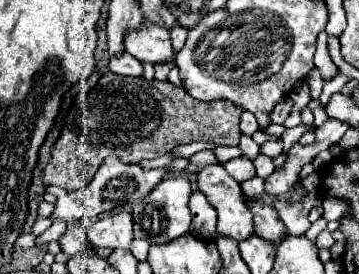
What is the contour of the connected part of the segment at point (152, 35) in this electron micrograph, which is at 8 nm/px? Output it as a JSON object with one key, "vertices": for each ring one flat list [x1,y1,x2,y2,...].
{"vertices":[[156,25,152,29,138,29,136,33,128,33,124,43,126,51,142,63,172,63,176,55,170,43,170,33]]}

